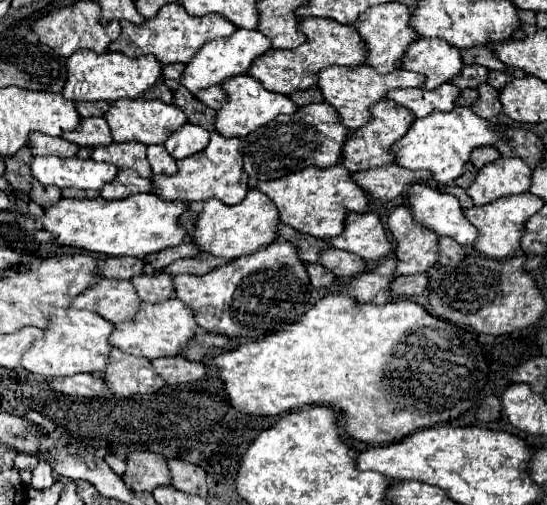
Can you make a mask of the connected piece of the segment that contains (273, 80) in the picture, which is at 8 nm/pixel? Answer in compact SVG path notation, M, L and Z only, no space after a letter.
M307 17L301 21L301 31L307 35L307 41L303 45L299 45L297 49L271 49L269 53L253 61L249 75L259 79L269 91L289 95L317 87L319 71L323 67L359 67L365 63L365 47L361 47L361 39L357 39L357 31L353 31L351 25L341 25L333 19Z

